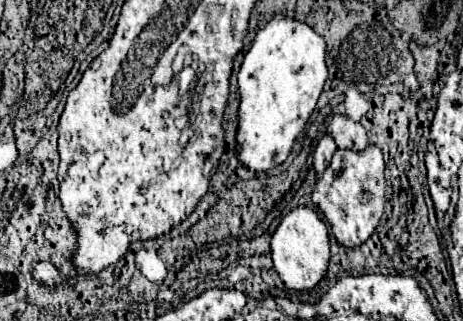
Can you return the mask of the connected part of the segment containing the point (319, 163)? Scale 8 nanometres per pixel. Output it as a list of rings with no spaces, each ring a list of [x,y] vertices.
[[[324,135],[314,149],[314,169],[316,169],[318,175],[322,175],[326,171],[326,167],[330,165],[330,159],[332,159],[334,151],[336,151],[334,139],[330,135]]]

